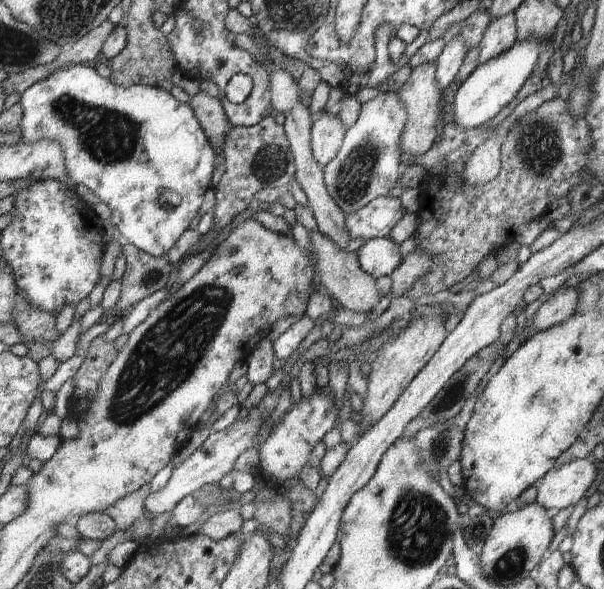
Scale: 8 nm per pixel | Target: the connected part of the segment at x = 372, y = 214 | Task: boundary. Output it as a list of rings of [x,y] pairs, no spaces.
[[[384,196],[373,199],[360,211],[346,215],[346,231],[350,239],[386,237],[405,215],[399,198]]]

